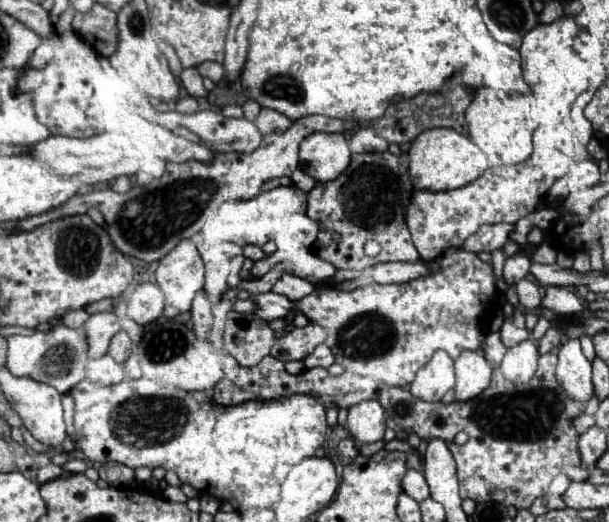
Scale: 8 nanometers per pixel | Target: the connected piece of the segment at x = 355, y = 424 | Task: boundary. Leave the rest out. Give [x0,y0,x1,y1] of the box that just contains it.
[347,401,385,443]

